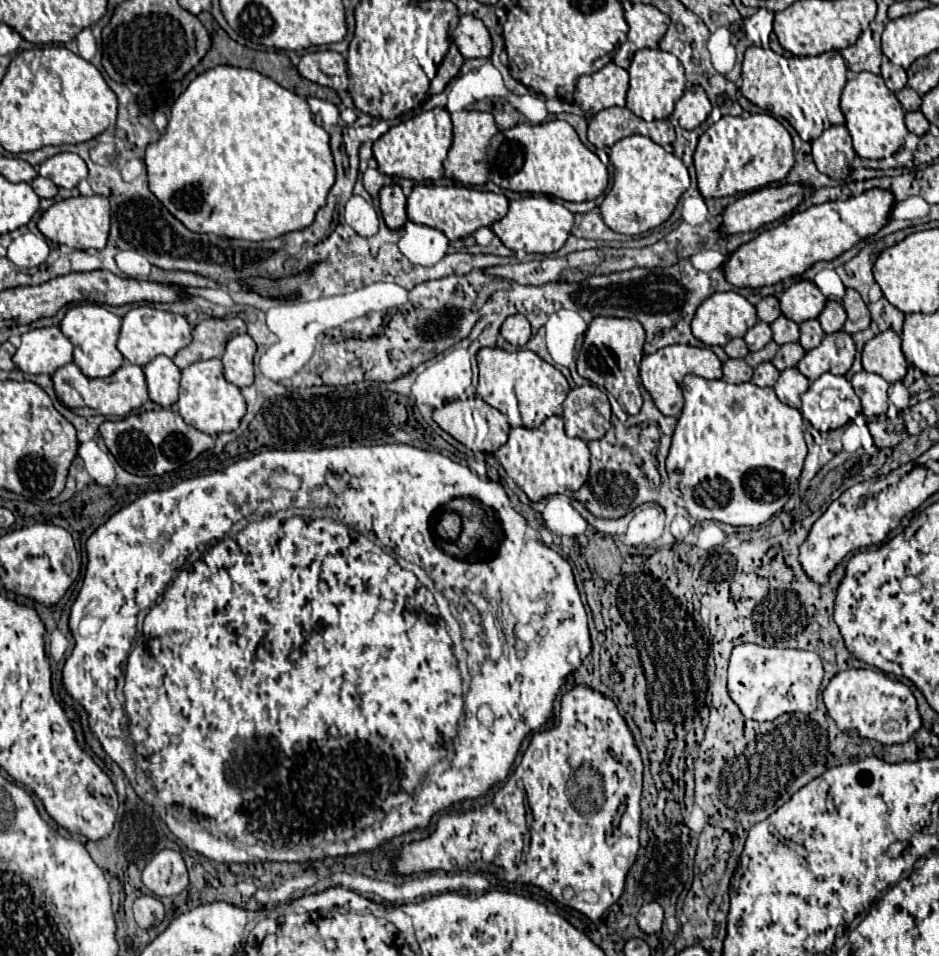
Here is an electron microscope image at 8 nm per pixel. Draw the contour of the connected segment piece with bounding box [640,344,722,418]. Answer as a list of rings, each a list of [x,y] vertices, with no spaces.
[[[674,344],[666,346],[654,354],[646,354],[640,362],[640,378],[642,386],[650,392],[656,408],[664,416],[678,416],[684,406],[684,397],[680,390],[680,382],[686,374],[696,374],[706,380],[722,378],[722,362],[716,358],[716,354],[708,348],[694,348],[694,346],[684,346],[684,344]]]

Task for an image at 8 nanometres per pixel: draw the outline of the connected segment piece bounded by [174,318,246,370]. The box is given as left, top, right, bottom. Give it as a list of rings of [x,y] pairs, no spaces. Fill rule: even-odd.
[[[240,318],[202,320],[192,330],[192,342],[174,356],[174,364],[182,370],[198,360],[222,358],[226,342],[240,332],[246,332],[246,324]]]

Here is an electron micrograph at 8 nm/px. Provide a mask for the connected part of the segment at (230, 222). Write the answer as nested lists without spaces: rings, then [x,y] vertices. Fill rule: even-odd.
[[[214,66],[190,82],[174,102],[160,140],[148,144],[144,162],[152,194],[188,230],[252,242],[310,226],[334,186],[328,132],[312,120],[308,102],[256,70],[234,66]]]

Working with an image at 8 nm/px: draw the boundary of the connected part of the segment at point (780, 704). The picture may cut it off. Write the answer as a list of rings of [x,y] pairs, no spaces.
[[[752,642],[734,646],[728,664],[728,694],[742,716],[756,722],[770,722],[782,714],[812,712],[822,682],[822,660],[816,652],[790,648],[764,648]]]

